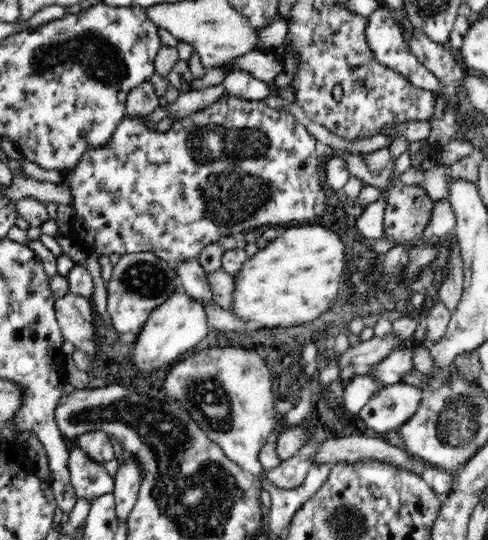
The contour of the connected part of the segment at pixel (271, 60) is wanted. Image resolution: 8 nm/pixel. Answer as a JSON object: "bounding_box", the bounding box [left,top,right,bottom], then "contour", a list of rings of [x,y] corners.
{"bounding_box":[218,51,284,85],"contour":[[[277,51],[265,54],[248,52],[244,56],[238,56],[218,65],[220,70],[230,73],[231,71],[244,71],[266,85],[270,84],[278,74],[284,70],[284,56]]]}

